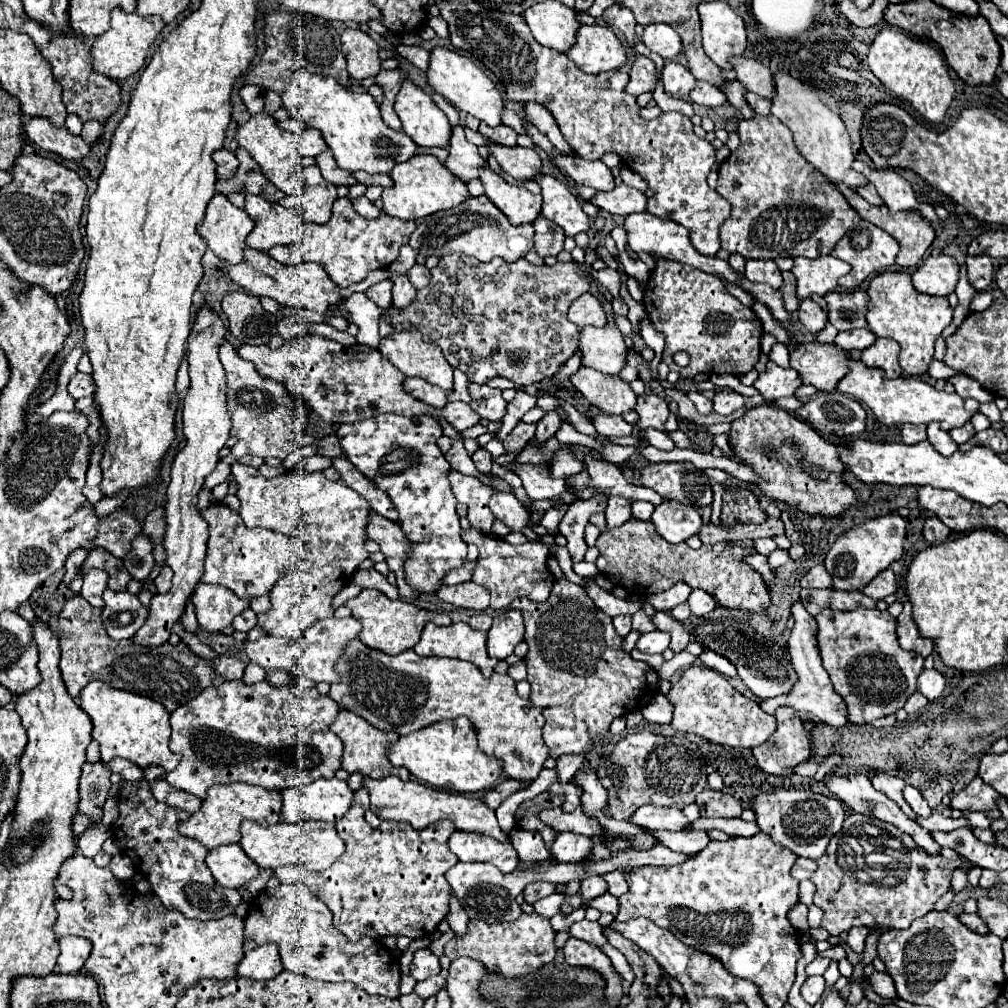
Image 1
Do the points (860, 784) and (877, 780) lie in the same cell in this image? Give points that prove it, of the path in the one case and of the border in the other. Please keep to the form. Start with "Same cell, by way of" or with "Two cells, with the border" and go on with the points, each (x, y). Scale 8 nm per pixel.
Two cells, with the border (868, 773), (872, 785), (878, 791), (884, 793), (884, 795), (892, 798), (909, 818), (913, 818)

